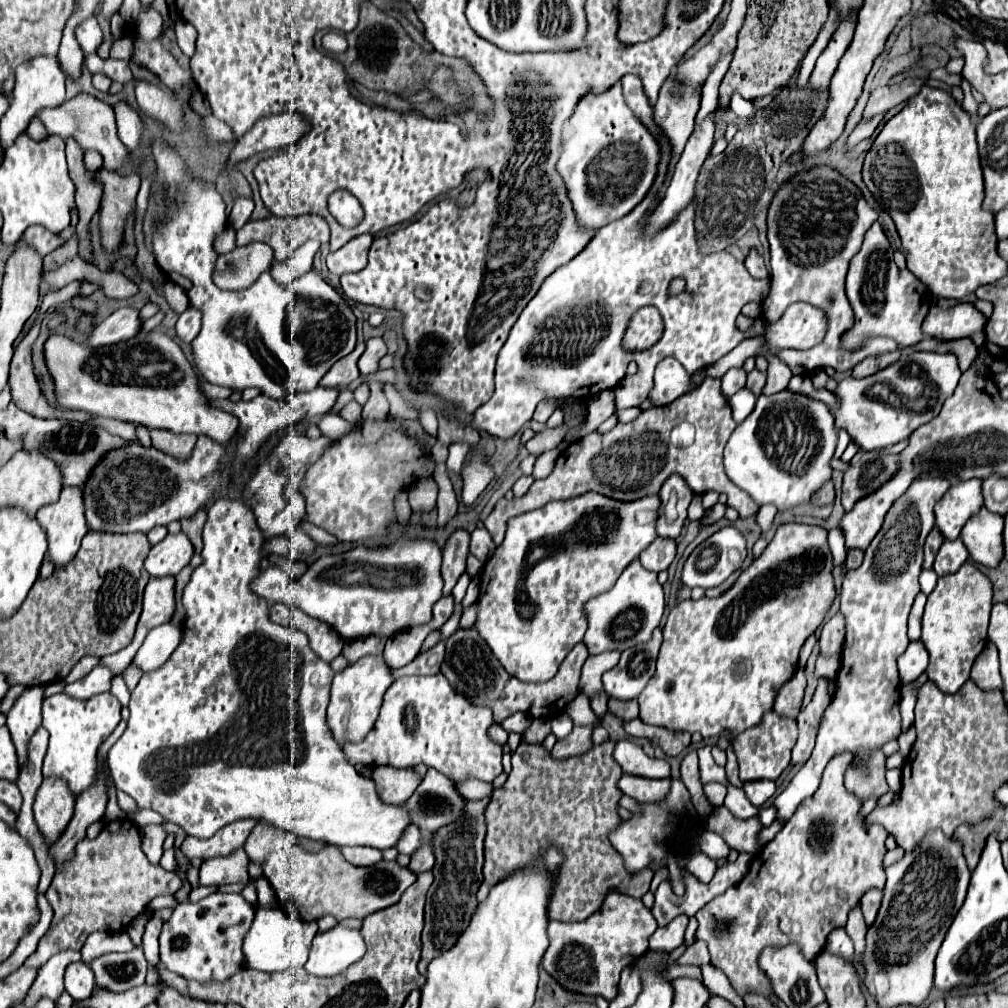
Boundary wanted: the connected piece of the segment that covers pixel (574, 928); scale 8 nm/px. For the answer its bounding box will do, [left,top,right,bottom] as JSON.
[543,892,657,1000]

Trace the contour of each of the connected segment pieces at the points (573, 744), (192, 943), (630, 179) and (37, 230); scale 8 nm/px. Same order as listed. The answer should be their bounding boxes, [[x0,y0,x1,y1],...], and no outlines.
[[551,726,593,760],[159,892,255,982],[557,82,659,230],[21,224,63,256]]

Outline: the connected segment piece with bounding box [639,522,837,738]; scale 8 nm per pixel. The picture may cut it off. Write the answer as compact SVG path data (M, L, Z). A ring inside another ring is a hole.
M797 522L781 524L763 554L741 572L725 594L719 598L689 598L669 612L657 670L639 694L639 718L667 730L701 732L703 738L719 736L725 728L739 734L759 724L761 718L773 710L777 692L795 672L803 642L823 622L835 596L827 530Z

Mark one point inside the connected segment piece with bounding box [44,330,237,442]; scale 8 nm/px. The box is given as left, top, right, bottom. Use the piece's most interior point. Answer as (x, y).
(147, 380)

